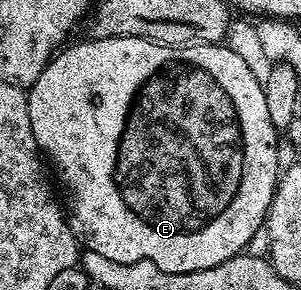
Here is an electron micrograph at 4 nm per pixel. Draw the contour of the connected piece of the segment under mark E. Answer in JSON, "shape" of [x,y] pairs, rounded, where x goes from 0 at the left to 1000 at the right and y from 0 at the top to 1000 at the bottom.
{"shape":[[[289,131],[279,141],[279,152],[256,152],[243,166],[213,162],[173,193],[123,283],[110,283],[90,317],[110,476],[130,497],[133,528],[196,576],[236,659],[229,769],[249,824],[286,866],[375,890],[375,903],[425,910],[492,897],[551,938],[681,931],[797,879],[831,834],[834,803],[880,772],[934,597],[920,566],[920,448],[907,421],[894,421],[870,286],[844,276],[841,248],[817,228],[811,203],[741,152],[561,166],[455,131]]]}

